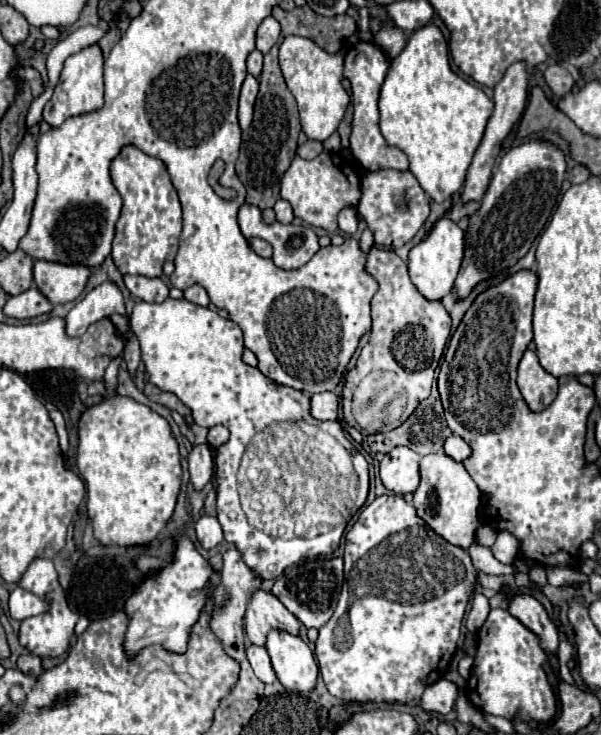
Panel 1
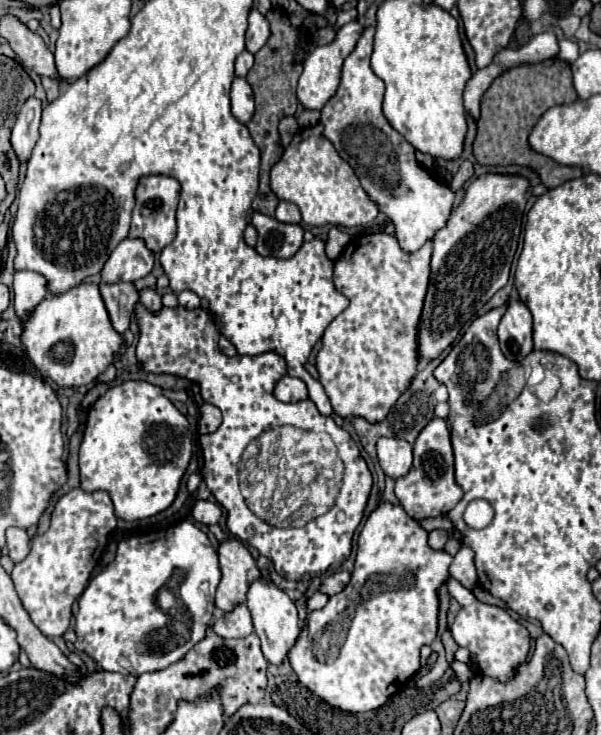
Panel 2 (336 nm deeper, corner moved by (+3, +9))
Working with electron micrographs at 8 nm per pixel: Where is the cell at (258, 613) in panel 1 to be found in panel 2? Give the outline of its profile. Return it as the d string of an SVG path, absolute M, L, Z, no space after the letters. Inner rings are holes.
M225 540L219 544L219 562L221 582L217 586L215 606L229 612L233 606L245 604L245 594L251 582L261 580L261 572L257 568L257 560L239 540Z

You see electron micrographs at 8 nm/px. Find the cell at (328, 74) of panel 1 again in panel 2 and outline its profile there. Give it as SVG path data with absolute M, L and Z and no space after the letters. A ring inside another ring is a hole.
M349 22L337 30L337 36L331 44L317 46L313 52L309 52L309 56L305 58L305 64L303 64L303 72L299 76L299 86L297 86L297 98L307 110L323 110L325 102L335 94L339 80L341 80L343 60L355 48L355 42L359 40L361 32L363 32L363 26L359 22Z

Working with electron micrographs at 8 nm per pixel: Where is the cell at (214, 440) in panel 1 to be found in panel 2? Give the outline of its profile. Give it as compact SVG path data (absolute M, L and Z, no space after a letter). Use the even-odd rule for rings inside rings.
M203 404L201 406L201 420L199 420L199 432L209 434L215 432L221 424L221 410L213 404Z

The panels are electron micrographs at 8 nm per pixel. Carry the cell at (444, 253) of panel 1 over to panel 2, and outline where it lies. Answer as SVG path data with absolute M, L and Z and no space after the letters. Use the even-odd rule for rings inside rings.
M365 28L355 50L345 58L339 90L321 110L321 124L325 126L325 136L333 142L337 152L353 166L369 198L377 202L379 210L395 224L395 238L401 250L411 254L427 240L433 240L441 226L447 226L455 194L449 186L433 180L429 172L417 164L413 146L405 142L405 138L395 132L383 116L381 102L385 84L369 64L373 38L375 28Z

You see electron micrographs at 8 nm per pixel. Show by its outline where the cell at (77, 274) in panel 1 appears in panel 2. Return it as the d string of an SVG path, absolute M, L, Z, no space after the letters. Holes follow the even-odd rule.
M17 270L13 282L13 304L17 314L25 320L27 312L31 312L43 298L47 296L45 276L31 270Z

